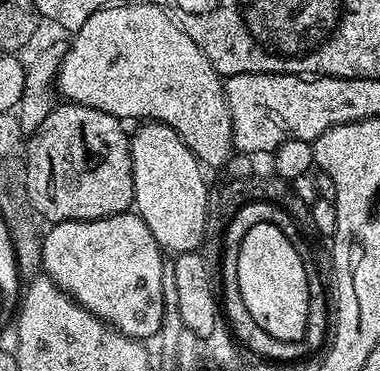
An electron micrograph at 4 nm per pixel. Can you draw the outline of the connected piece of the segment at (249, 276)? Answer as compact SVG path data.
M261 220L253 224L247 234L243 234L243 242L239 246L237 281L247 314L251 314L251 318L255 318L255 322L259 322L259 326L271 334L271 338L304 341L309 321L307 270L299 250L295 250L280 223Z

